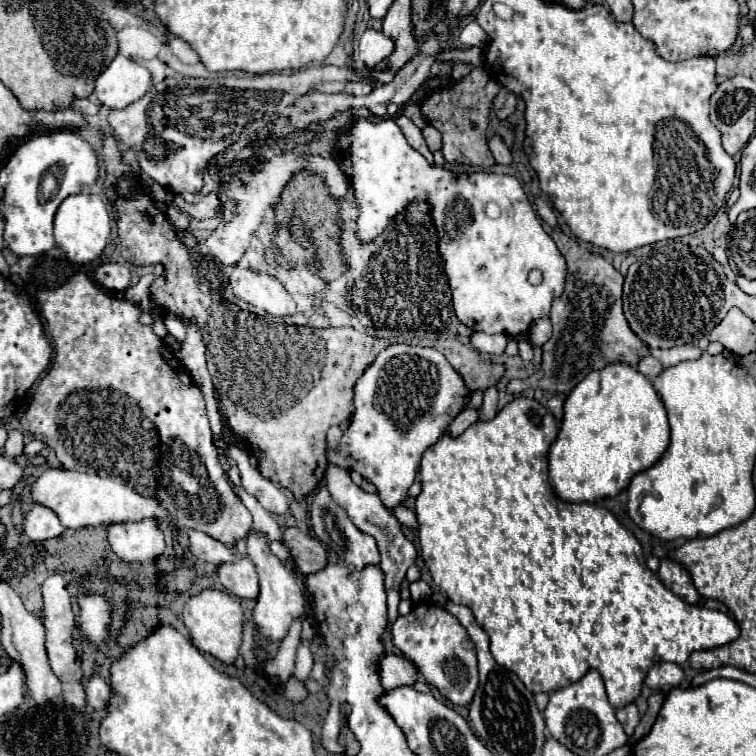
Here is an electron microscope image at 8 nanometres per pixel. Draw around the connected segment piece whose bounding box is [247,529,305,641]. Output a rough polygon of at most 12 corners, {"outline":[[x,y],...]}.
{"outline":[[249,531],[247,555],[261,581],[253,621],[279,641],[305,615],[295,575],[265,533]]}

